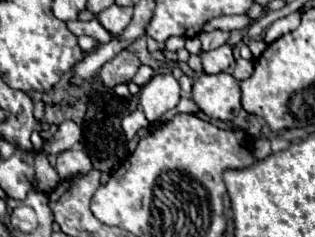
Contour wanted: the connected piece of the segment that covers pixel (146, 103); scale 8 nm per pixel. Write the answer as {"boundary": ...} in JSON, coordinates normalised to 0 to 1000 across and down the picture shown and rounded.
{"boundary":[[[489,312],[444,380],[444,439],[476,515],[546,464],[571,422],[571,354],[546,312]]]}

